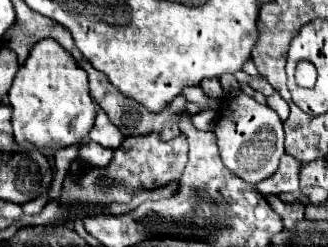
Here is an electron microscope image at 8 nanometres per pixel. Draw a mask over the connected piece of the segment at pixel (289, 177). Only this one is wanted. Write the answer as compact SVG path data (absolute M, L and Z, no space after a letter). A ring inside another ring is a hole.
M285 154L275 176L263 180L263 184L257 184L257 188L261 190L263 196L271 196L271 194L277 196L279 192L293 192L299 188L299 170L301 170L301 162Z

